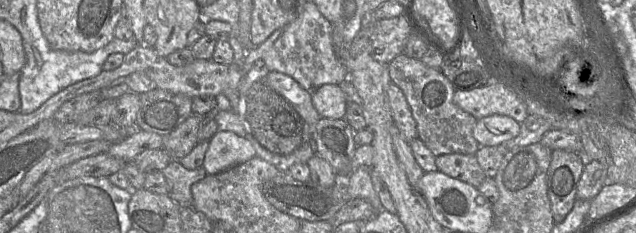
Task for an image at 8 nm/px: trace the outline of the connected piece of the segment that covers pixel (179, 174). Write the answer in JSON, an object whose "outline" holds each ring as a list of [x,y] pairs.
{"outline":[[[173,160],[162,173],[170,183],[170,198],[181,208],[193,207],[192,185],[206,177],[205,169],[188,170],[178,160]]]}

